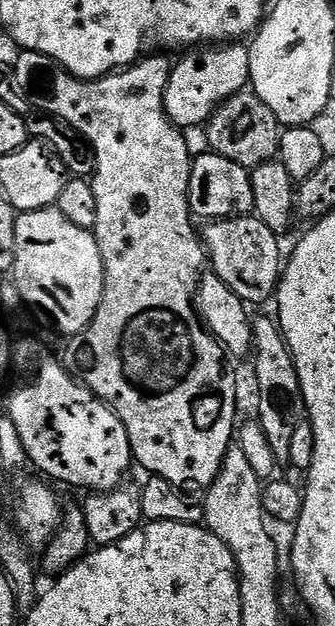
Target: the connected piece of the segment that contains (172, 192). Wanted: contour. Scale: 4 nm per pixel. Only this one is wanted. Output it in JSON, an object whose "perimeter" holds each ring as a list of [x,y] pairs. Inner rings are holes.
{"perimeter":[[[27,51],[21,52],[20,58],[16,63],[16,74],[18,75],[18,87],[22,87],[22,91],[26,95],[29,106],[37,113],[49,113],[54,115],[58,119],[66,119],[66,123],[70,123],[70,127],[74,127],[81,133],[90,144],[92,144],[92,150],[96,156],[96,171],[92,174],[90,180],[92,186],[94,187],[94,195],[98,199],[98,223],[94,230],[96,235],[96,242],[98,243],[98,251],[102,255],[102,263],[104,264],[104,290],[102,291],[102,303],[98,303],[98,311],[94,315],[94,319],[86,329],[83,329],[77,337],[71,338],[67,342],[68,345],[68,361],[66,357],[66,368],[73,377],[82,385],[86,385],[92,394],[97,397],[103,405],[108,405],[113,411],[114,415],[118,415],[118,419],[122,419],[122,423],[126,427],[126,435],[130,435],[130,443],[132,444],[132,455],[133,458],[145,469],[145,474],[161,477],[166,479],[166,483],[173,485],[175,489],[183,491],[185,494],[193,495],[192,493],[197,493],[197,495],[203,494],[209,489],[214,483],[214,479],[218,475],[218,471],[222,467],[222,463],[226,459],[228,450],[233,448],[234,445],[234,434],[238,429],[238,420],[236,421],[236,381],[231,377],[230,374],[224,370],[224,361],[226,362],[226,354],[224,349],[216,342],[214,335],[208,330],[208,326],[204,324],[196,303],[196,290],[200,288],[200,279],[202,274],[206,269],[206,250],[204,247],[204,242],[202,240],[201,234],[198,229],[195,229],[192,224],[194,224],[194,218],[192,215],[192,210],[188,208],[188,184],[190,183],[190,171],[192,170],[192,162],[194,160],[193,154],[188,154],[188,141],[185,134],[179,129],[179,127],[169,119],[164,110],[164,96],[166,95],[166,87],[168,86],[168,80],[172,74],[173,62],[171,60],[167,61],[167,56],[164,55],[148,55],[143,59],[136,62],[134,65],[128,66],[126,69],[119,70],[114,73],[108,74],[107,77],[100,77],[96,81],[81,81],[80,78],[75,77],[72,73],[67,73],[61,65],[59,65],[54,59],[50,59],[46,55],[41,53],[30,53]]]}

